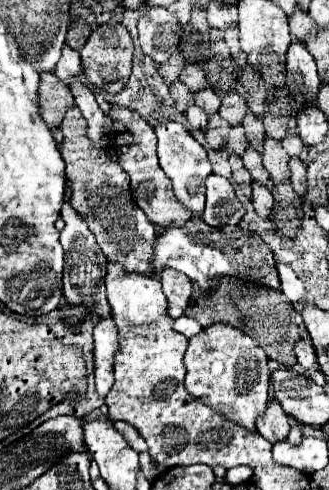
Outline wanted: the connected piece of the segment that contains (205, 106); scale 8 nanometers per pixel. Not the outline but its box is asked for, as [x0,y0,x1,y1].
[195,89,221,115]

